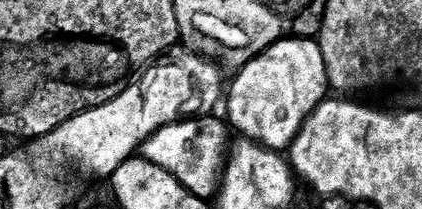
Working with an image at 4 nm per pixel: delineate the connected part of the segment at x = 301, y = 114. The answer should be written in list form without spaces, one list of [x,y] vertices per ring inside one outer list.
[[[309,37],[280,39],[238,71],[241,72],[234,77],[233,83],[231,79],[227,89],[228,122],[232,130],[242,131],[242,136],[270,148],[292,148],[301,126],[308,121],[313,110],[325,102],[330,90],[320,42]]]

